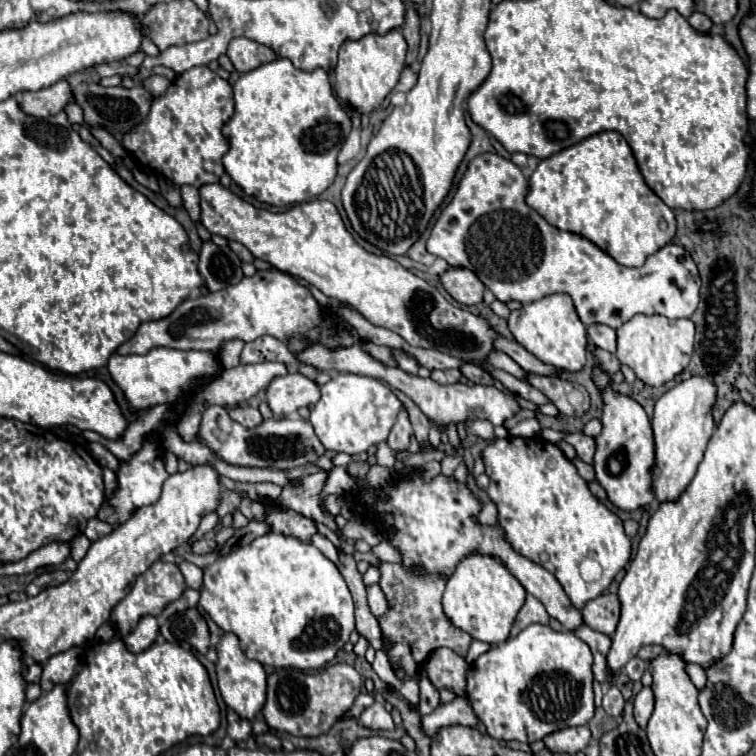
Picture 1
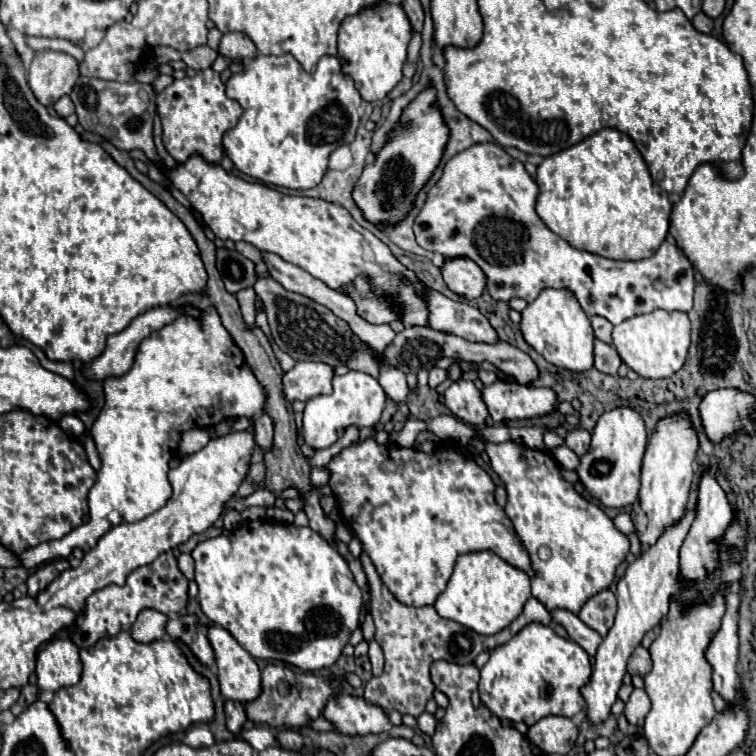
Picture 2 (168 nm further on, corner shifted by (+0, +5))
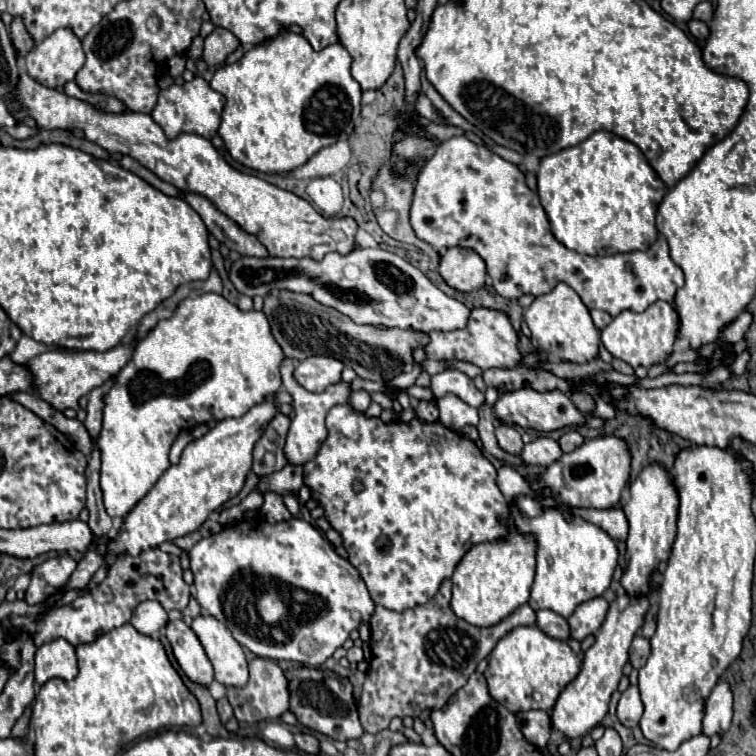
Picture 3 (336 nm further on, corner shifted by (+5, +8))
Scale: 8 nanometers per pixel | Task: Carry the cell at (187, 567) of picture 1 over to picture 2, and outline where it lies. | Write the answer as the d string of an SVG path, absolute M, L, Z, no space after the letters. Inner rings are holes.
M180 554L178 556L178 566L182 570L182 574L188 578L188 580L194 580L194 560L190 554Z

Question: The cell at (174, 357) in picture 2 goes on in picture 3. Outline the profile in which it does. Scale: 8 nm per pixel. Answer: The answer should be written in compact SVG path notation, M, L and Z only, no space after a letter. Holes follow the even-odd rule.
M205 293L195 299L187 297L177 309L179 313L175 311L171 319L159 321L157 327L139 341L129 363L117 373L115 385L105 395L103 429L99 433L101 491L105 509L111 517L125 517L137 501L149 493L161 473L171 465L167 455L181 431L225 417L239 419L253 405L281 389L279 365L285 359L285 353L275 341L263 311L241 311L217 293Z

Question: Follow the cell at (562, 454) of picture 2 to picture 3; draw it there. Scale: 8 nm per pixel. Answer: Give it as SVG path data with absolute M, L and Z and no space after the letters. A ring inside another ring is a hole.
M537 437L535 441L531 441L523 447L521 457L527 463L547 467L553 461L557 461L557 457L561 457L561 447L557 445L557 441L553 441L549 437Z

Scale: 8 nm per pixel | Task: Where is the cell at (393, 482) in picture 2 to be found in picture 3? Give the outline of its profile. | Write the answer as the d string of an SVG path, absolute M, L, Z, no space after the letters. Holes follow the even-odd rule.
M343 403L343 405L335 405L329 413L327 413L327 439L325 443L321 445L317 457L309 463L303 465L303 483L311 489L311 497L323 507L325 511L325 519L331 523L331 527L341 535L343 539L343 547L347 551L347 559L349 563L361 573L373 601L377 605L383 605L387 609L393 609L393 611L403 611L405 607L417 607L417 605L425 605L441 587L441 583L445 579L451 579L457 563L461 561L461 557L475 545L475 543L483 543L483 541L493 541L493 539L499 539L499 537L505 537L507 529L503 525L503 519L507 517L509 513L509 505L505 501L505 497L501 495L497 483L495 483L495 477L497 477L497 471L495 467L491 465L491 461L479 451L479 447L471 441L471 439L465 439L461 437L457 431L453 429L447 429L441 421L435 421L435 423L427 423L427 421L421 421L421 419L411 419L409 423L405 421L391 421L391 423L383 423L379 417L367 417L365 413L359 413L351 407L351 403ZM355 479L361 479L363 481L363 491L355 493L353 489L353 481Z

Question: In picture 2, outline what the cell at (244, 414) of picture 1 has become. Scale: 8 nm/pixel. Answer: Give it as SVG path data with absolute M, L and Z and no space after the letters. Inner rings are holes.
M268 414L254 418L254 436L262 450L268 450L272 446L272 418Z

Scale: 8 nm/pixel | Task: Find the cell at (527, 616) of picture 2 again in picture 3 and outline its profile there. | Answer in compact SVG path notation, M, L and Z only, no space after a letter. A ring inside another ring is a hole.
M443 581L431 601L413 609L397 613L377 605L375 615L371 617L369 641L373 657L359 701L363 729L379 733L389 727L393 717L419 717L423 709L441 709L447 699L467 683L469 675L477 669L477 663L485 659L477 655L489 655L495 643L519 625L535 625L535 611L527 603L489 629L477 629L461 621L451 609L451 581Z

